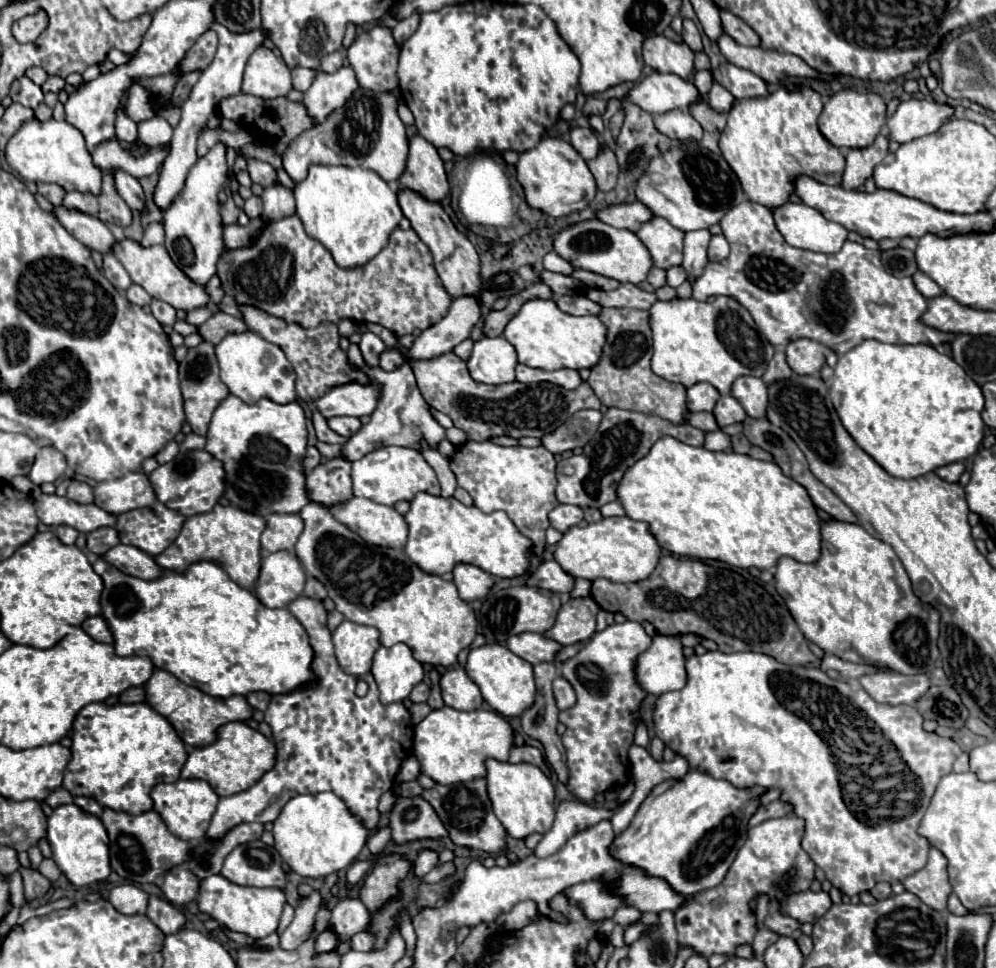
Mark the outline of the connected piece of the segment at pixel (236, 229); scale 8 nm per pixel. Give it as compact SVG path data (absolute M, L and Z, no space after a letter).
M252 219L246 227L240 227L240 225L224 225L224 229L222 229L222 233L224 233L224 245L228 249L248 247L248 245L252 245L258 239L262 227L264 227L262 219Z

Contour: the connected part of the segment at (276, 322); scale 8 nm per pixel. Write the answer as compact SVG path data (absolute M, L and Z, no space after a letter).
M240 307L240 311L248 327L254 327L254 331L258 331L264 339L268 339L270 343L278 343L278 347L282 347L282 351L286 353L288 361L296 371L296 393L302 401L316 401L326 391L338 385L372 383L362 369L356 369L348 361L348 353L340 347L340 333L334 323L320 323L314 329L304 329L298 327L296 323L282 323L282 319L274 319L272 315L266 315L256 307Z

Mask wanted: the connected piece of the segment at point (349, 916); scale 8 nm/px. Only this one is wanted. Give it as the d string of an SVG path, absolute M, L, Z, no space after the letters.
M346 893L340 895L332 907L330 927L334 927L334 931L342 931L342 935L350 935L350 931L364 931L370 927L370 917L360 899Z

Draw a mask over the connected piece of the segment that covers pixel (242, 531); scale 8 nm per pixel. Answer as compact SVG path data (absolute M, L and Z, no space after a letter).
M218 503L210 513L188 517L184 521L176 541L166 551L156 555L154 561L162 569L168 569L168 571L184 571L188 565L196 563L200 559L208 559L208 561L218 563L234 583L238 583L240 587L252 589L254 581L258 579L258 573L260 573L260 561L262 561L260 535L264 531L264 527L266 527L264 517L246 513L232 505L222 507Z

